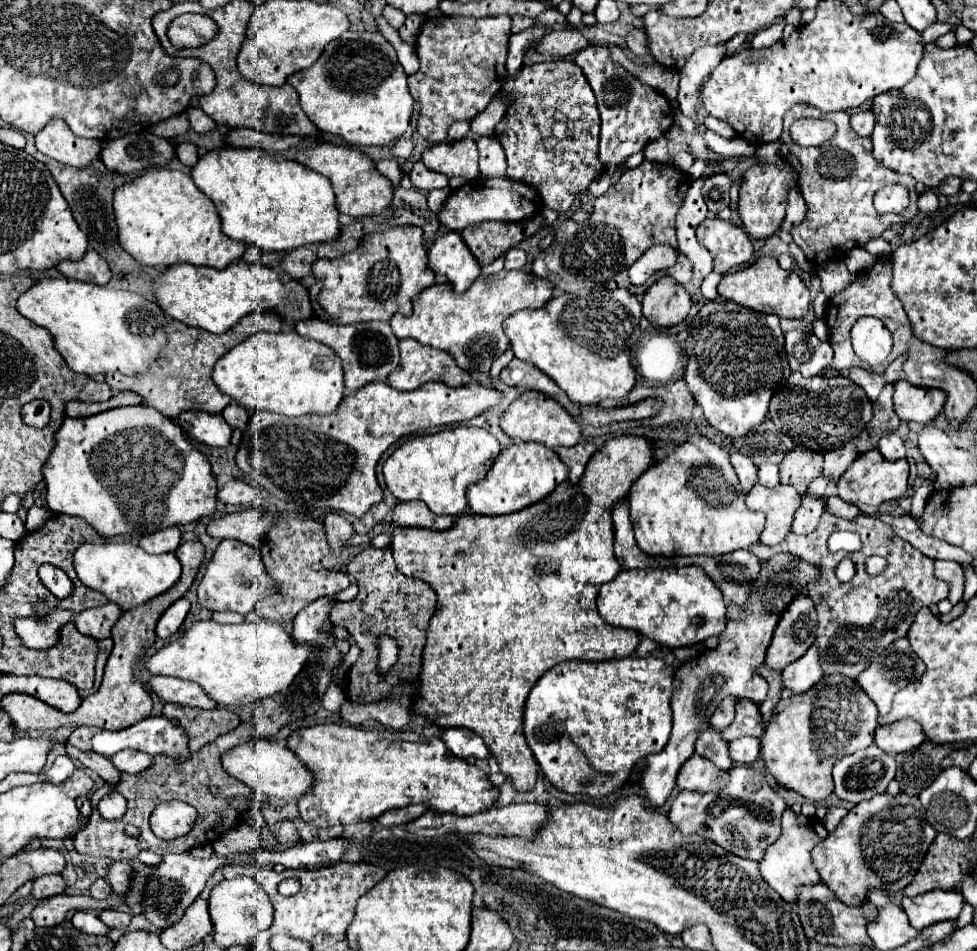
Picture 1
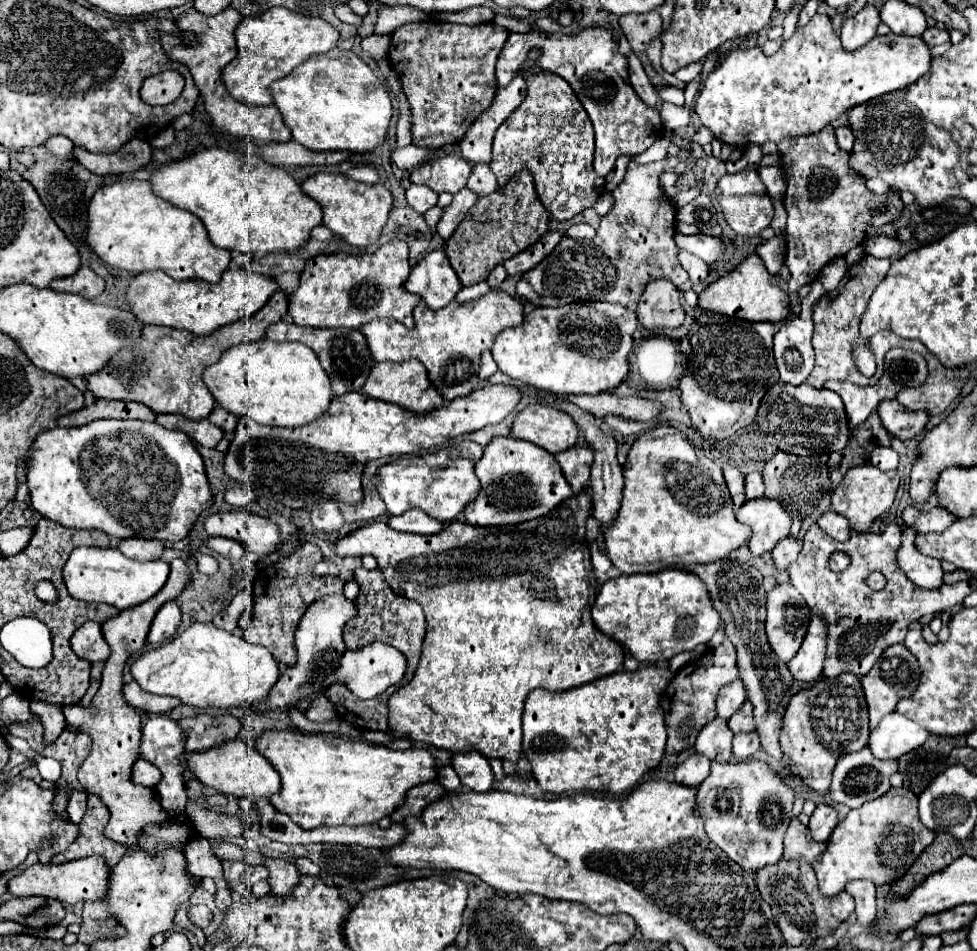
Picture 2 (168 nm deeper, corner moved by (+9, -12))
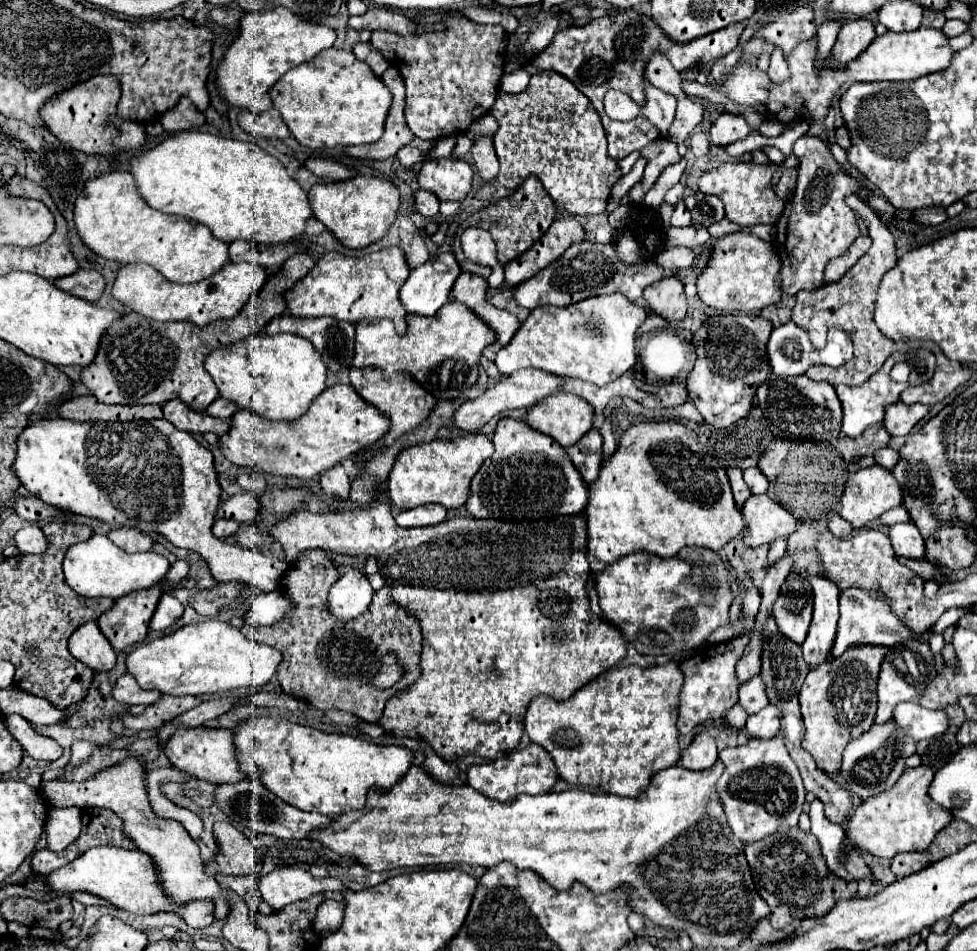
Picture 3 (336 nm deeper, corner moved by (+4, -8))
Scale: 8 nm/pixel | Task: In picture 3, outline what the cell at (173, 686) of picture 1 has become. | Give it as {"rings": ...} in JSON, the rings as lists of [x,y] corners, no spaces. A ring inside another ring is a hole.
{"rings":[[[122,674],[114,682],[112,696],[118,702],[124,702],[124,704],[144,704],[144,706],[148,706],[148,704],[154,704],[160,698],[160,692],[156,692],[156,690],[142,690],[138,686],[138,682],[130,674]]]}

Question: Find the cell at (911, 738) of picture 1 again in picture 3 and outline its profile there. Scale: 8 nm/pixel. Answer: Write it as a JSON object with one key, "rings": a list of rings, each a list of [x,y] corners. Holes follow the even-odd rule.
{"rings":[[[902,702],[896,706],[892,720],[916,742],[946,732],[948,716],[944,710],[928,710],[918,702]]]}

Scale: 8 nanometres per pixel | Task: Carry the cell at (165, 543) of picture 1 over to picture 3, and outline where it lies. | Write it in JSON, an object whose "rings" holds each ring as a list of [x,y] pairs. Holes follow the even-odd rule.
{"rings":[[[114,528],[108,532],[108,538],[126,552],[148,552],[154,544],[154,540],[148,534],[142,534],[134,528]]]}

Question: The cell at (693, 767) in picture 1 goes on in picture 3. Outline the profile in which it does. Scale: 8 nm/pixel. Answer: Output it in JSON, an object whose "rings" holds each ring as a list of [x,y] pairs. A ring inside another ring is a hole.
{"rings":[[[702,730],[700,734],[694,736],[692,744],[682,752],[680,766],[688,770],[704,770],[710,768],[716,758],[718,758],[716,740],[710,736],[708,730]]]}

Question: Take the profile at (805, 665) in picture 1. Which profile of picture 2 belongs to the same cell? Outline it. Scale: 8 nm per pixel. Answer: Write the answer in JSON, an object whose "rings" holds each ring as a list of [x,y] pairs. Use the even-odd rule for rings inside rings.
{"rings":[[[813,614],[801,650],[789,662],[789,670],[793,672],[795,680],[799,682],[819,680],[823,670],[823,660],[825,660],[825,636],[827,636],[825,622],[821,620],[821,616]]]}

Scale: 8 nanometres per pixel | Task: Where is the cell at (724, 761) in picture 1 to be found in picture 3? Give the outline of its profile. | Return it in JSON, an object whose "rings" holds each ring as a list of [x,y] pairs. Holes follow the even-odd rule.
{"rings":[[[736,704],[734,708],[730,708],[728,712],[726,712],[726,726],[732,726],[732,728],[742,728],[744,724],[746,724],[746,718],[748,718],[748,714],[746,714],[746,710],[740,706],[740,704]]]}

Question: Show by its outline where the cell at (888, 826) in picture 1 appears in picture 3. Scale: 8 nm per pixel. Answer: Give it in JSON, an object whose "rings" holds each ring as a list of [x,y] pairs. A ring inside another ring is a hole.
{"rings":[[[922,764],[916,768],[906,768],[890,790],[866,798],[848,822],[848,842],[854,848],[864,848],[878,858],[894,858],[902,852],[926,850],[934,836],[952,820],[950,812],[946,812],[940,804],[934,804],[928,796],[932,778],[934,770],[924,768]]]}

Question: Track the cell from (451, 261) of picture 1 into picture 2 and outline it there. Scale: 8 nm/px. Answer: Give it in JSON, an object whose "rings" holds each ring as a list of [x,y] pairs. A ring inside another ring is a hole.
{"rings":[[[433,250],[411,268],[405,288],[419,294],[431,310],[439,310],[453,302],[463,286],[461,280],[457,280],[445,252]]]}

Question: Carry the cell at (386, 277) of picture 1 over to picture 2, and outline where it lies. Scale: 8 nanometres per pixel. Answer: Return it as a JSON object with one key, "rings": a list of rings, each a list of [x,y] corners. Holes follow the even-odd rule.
{"rings":[[[401,240],[383,244],[373,254],[315,256],[301,272],[301,284],[289,300],[289,314],[295,324],[311,328],[361,328],[375,318],[393,318],[413,328],[413,308],[419,300],[405,292],[409,272],[407,244]]]}

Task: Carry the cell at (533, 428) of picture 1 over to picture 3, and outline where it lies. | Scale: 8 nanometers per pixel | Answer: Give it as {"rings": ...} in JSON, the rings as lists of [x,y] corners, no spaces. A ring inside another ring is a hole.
{"rings":[[[558,392],[558,394],[552,394],[552,396],[538,400],[528,410],[526,422],[532,428],[536,428],[538,432],[552,436],[558,444],[562,444],[566,448],[566,446],[576,444],[592,428],[592,418],[594,418],[594,408],[586,400],[582,400],[580,396],[568,394],[568,392]]]}

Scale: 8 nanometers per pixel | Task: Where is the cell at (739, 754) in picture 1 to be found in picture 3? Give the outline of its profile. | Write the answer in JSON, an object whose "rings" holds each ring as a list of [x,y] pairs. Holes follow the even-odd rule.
{"rings":[[[768,704],[766,708],[762,708],[762,712],[756,712],[748,718],[746,728],[754,738],[772,738],[780,730],[780,718],[782,710],[774,704]]]}

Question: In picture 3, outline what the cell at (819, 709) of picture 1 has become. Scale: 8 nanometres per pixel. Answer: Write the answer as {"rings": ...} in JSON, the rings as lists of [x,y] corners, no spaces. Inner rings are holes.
{"rings":[[[856,646],[840,658],[826,660],[808,672],[800,690],[802,718],[806,724],[802,748],[812,754],[820,770],[828,774],[838,772],[846,744],[872,726],[876,714],[876,680],[886,652],[886,646]]]}

